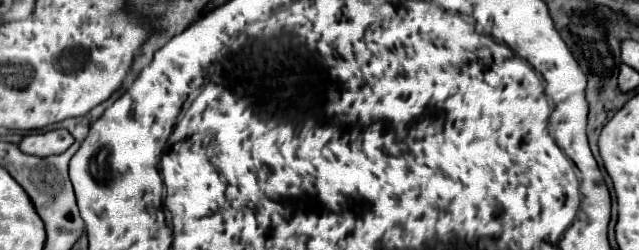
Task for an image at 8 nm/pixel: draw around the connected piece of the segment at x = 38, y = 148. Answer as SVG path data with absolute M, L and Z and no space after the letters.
M53 129L45 133L35 133L27 135L19 147L25 149L25 153L37 155L37 157L47 157L47 155L57 155L61 151L67 151L73 145L73 135L67 129Z

